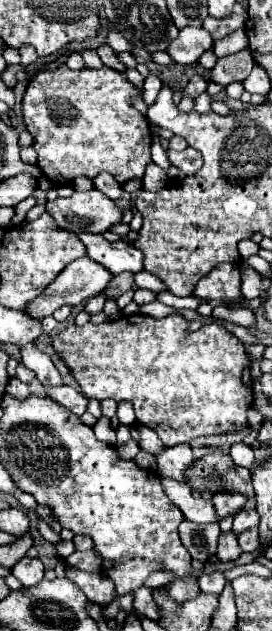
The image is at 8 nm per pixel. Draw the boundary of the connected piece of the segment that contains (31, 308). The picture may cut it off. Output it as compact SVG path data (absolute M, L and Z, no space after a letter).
M82 256L66 266L46 288L46 292L28 304L26 312L42 320L64 304L74 306L104 292L110 280L112 276L102 264L90 260L88 256Z

